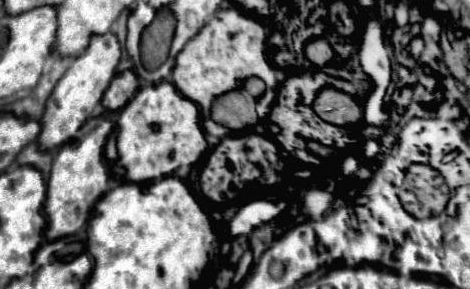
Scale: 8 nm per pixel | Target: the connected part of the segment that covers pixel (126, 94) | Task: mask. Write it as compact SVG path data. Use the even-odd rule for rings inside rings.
M125 70L121 74L117 74L109 88L105 90L105 96L101 98L101 104L105 110L121 110L137 92L137 84L139 84L139 78L135 76L133 70Z

